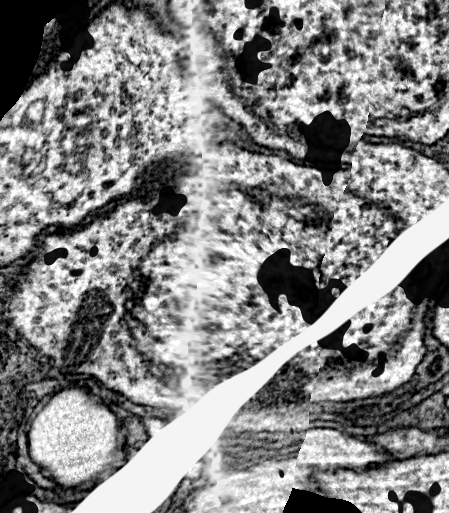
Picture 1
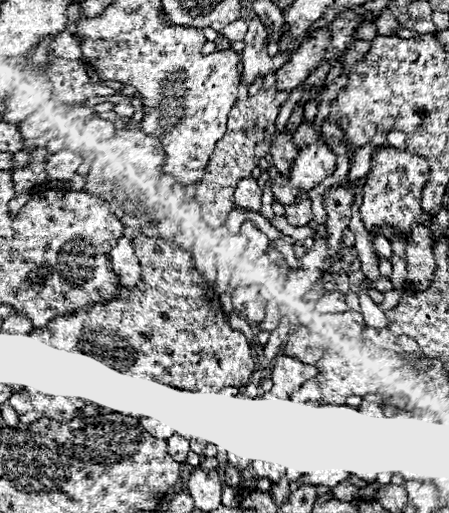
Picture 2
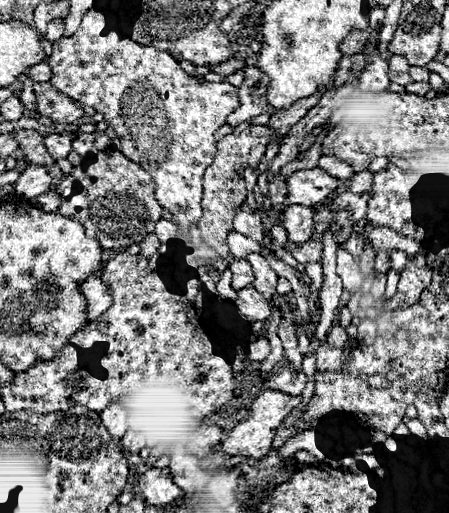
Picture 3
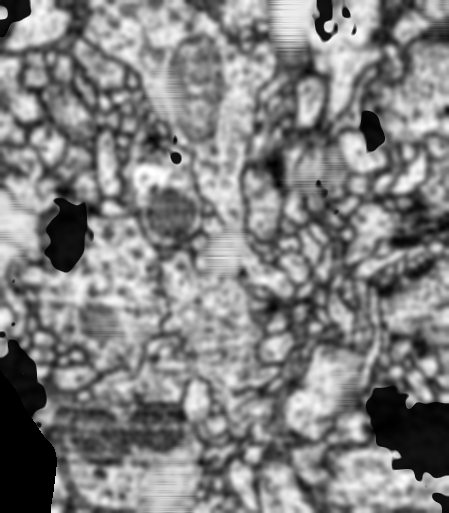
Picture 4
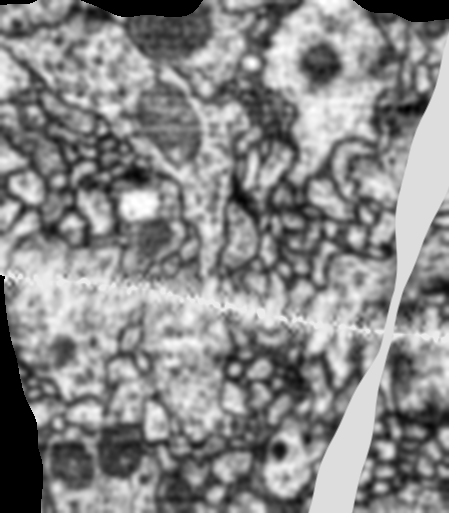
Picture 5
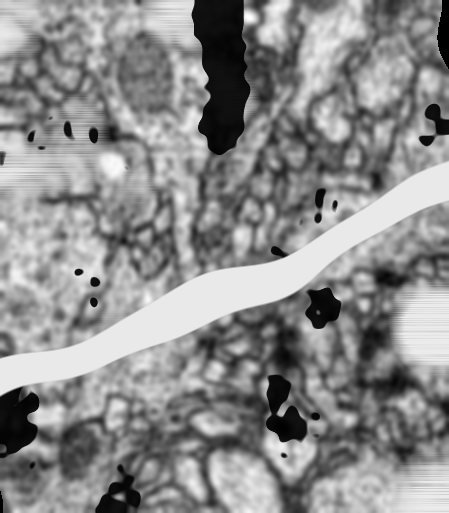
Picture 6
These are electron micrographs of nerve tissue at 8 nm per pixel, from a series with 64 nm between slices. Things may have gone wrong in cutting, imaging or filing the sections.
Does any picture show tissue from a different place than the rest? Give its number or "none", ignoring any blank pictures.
1

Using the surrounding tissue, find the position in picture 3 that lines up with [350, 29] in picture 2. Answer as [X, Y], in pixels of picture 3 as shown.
[341, 82]

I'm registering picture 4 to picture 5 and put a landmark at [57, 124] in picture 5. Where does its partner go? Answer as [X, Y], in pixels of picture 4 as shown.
[86, 72]

